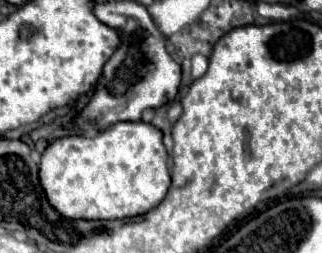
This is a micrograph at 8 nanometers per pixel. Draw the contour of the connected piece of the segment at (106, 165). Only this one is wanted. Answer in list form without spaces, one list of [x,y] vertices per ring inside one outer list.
[[[118,122],[94,138],[58,138],[44,150],[38,176],[50,206],[68,220],[124,220],[142,216],[156,208],[170,188],[162,132],[146,122]]]

